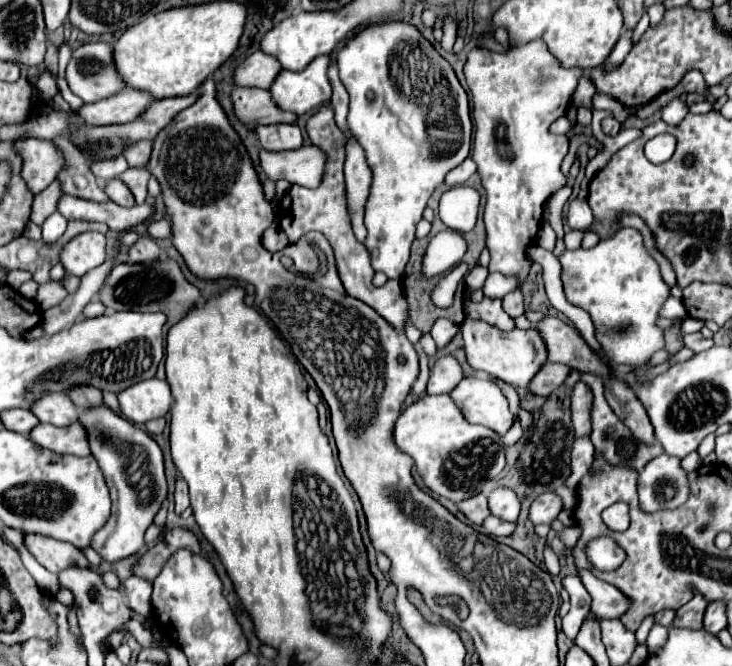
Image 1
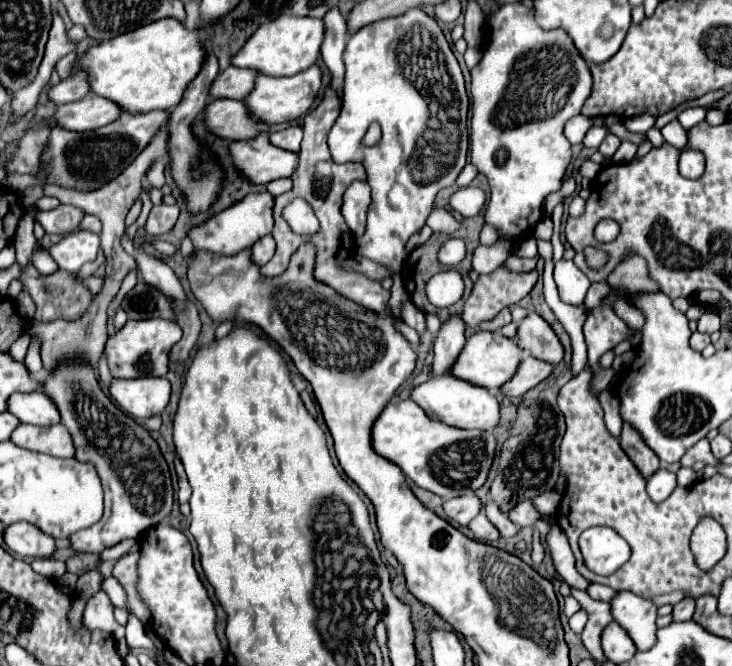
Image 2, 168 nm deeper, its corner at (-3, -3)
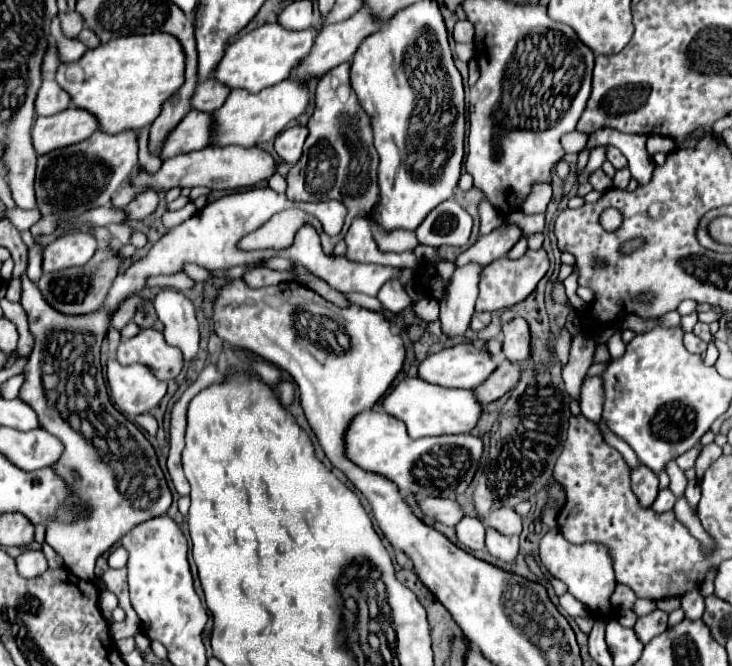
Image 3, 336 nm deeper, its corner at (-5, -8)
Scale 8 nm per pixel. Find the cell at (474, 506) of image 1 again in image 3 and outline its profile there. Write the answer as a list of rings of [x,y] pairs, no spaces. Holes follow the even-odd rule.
[[[422,497],[422,499],[416,499],[422,513],[426,513],[428,517],[436,519],[438,523],[442,525],[450,525],[454,527],[462,517],[462,509],[460,505],[454,501],[454,499],[442,499],[442,497]]]

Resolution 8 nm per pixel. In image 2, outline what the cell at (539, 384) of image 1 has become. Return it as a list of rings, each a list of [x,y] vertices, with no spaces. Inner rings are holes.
[[[530,354],[524,356],[524,362],[520,364],[518,372],[514,374],[514,378],[510,382],[506,382],[500,392],[504,396],[514,396],[514,398],[522,398],[528,390],[532,390],[532,386],[538,386],[544,378],[548,378],[548,374],[552,374],[554,366],[548,362],[540,362],[538,358],[532,358]]]

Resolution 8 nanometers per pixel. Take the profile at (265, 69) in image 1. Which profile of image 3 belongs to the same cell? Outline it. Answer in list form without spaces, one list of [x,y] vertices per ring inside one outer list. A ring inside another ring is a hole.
[[[206,79],[202,83],[198,83],[194,95],[192,95],[192,109],[196,111],[204,111],[204,113],[212,113],[216,109],[222,107],[224,99],[228,97],[230,89],[224,87],[222,83],[214,81],[214,79]]]

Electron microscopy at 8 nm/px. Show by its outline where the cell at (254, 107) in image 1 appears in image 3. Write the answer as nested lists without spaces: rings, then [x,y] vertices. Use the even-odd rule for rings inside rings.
[[[188,111],[188,115],[170,131],[160,147],[160,159],[174,157],[178,153],[190,153],[208,147],[212,139],[212,115],[202,111]]]

